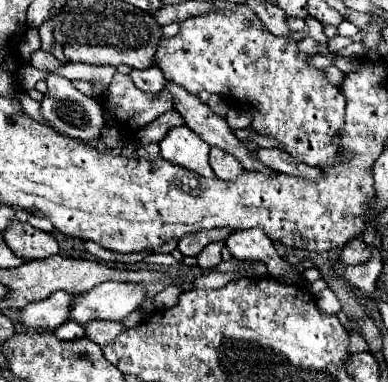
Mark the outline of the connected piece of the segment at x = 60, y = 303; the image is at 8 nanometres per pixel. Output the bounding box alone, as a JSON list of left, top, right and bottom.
[22,292,74,330]

